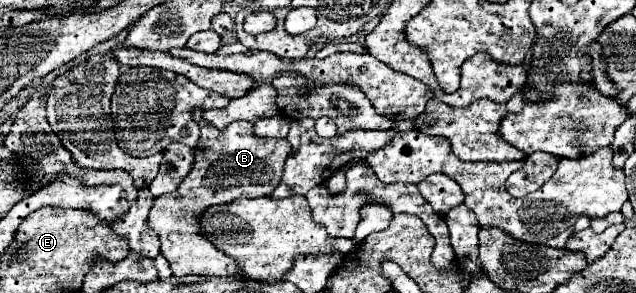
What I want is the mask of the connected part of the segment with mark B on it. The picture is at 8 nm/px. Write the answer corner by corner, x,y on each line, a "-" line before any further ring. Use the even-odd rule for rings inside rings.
196,109
192,117
202,129
202,137
194,147
194,167
174,193
154,199
146,225
158,233
160,253
168,259
174,277
240,275
240,267
236,265
236,261
232,261
222,251
216,251
216,247
208,239
196,233
196,217
208,205
230,203
240,197
268,197
280,183
282,169
292,147
286,139
258,139
252,123
232,123
232,127
228,127
226,131
216,131
202,121
202,109

